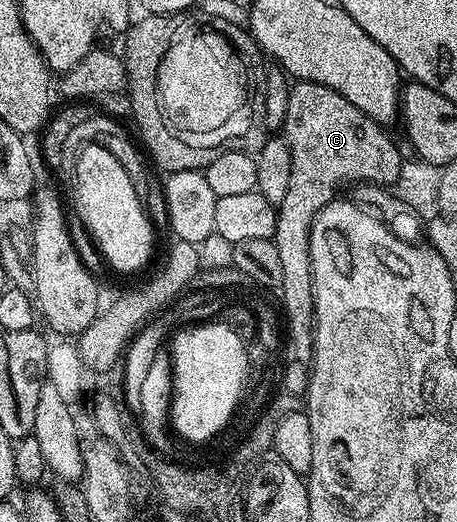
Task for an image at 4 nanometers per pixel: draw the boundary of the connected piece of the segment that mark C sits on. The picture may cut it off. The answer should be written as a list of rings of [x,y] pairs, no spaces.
[[[295,82],[290,88],[287,116],[284,117],[281,134],[292,153],[292,178],[288,180],[288,193],[284,201],[277,204],[278,220],[274,243],[281,260],[282,307],[286,310],[284,320],[289,324],[288,338],[294,343],[294,354],[299,360],[311,358],[314,350],[314,286],[312,285],[312,261],[310,260],[310,230],[314,219],[328,204],[335,202],[341,183],[378,183],[394,185],[404,162],[404,155],[398,152],[390,140],[385,126],[369,119],[352,101],[340,97],[332,89],[319,83]]]

